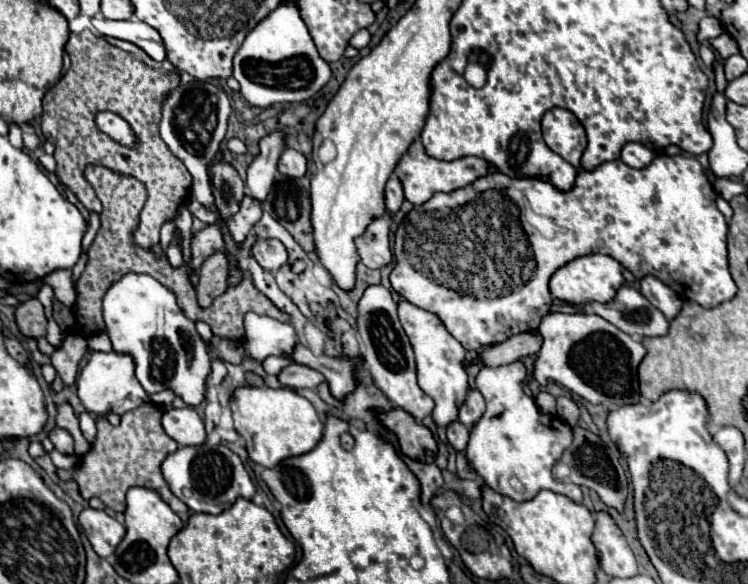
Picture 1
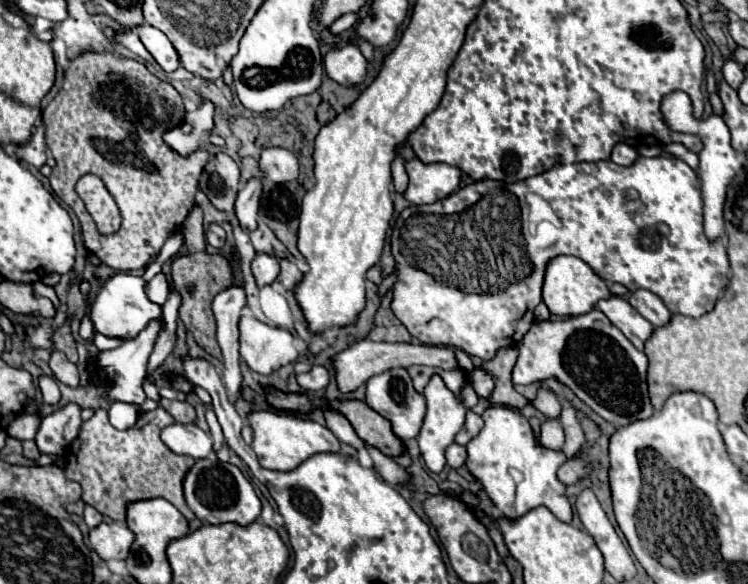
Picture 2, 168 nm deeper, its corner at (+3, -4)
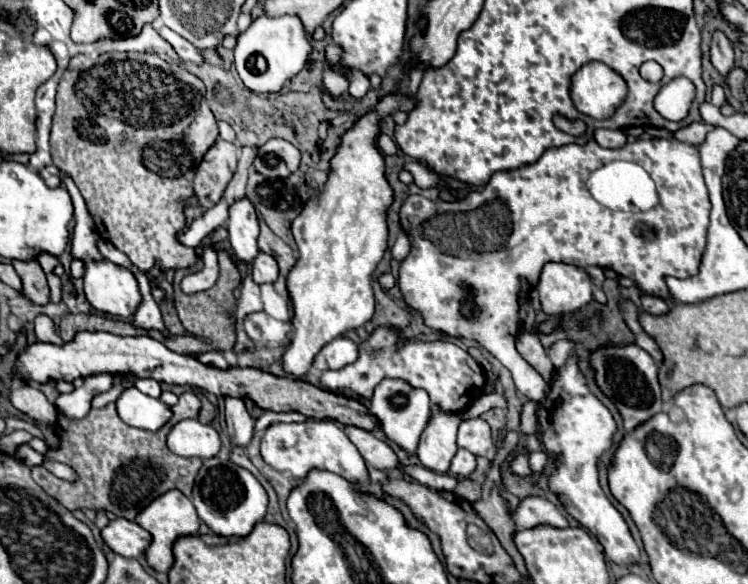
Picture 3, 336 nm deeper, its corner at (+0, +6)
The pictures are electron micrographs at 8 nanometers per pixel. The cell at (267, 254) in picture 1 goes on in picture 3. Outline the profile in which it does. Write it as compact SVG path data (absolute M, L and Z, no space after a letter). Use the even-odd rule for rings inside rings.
M258 254L252 262L252 280L256 284L274 284L278 278L278 264L270 254Z

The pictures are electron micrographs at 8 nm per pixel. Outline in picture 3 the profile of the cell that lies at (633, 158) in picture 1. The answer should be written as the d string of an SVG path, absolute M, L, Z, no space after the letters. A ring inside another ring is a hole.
M598 128L594 130L594 140L602 146L602 148L622 148L626 144L626 134L622 130L606 130L606 128Z

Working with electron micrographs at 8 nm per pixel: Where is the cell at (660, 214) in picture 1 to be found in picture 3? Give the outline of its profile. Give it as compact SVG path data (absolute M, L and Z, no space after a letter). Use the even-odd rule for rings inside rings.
M652 138L652 140L636 140L616 150L600 148L594 140L586 144L566 144L560 148L546 150L540 160L530 166L496 172L490 182L476 194L474 208L462 210L462 206L448 206L448 210L436 206L436 202L424 196L408 196L400 210L400 224L406 230L412 250L408 258L400 266L398 286L406 300L406 304L418 310L426 322L426 326L446 332L456 338L468 338L480 342L496 360L500 360L516 382L516 388L530 400L540 402L546 398L546 382L544 378L518 354L514 342L520 334L518 326L518 294L528 294L536 284L540 270L546 262L572 262L578 268L600 266L612 268L618 276L632 278L636 286L652 296L660 296L662 300L670 300L666 290L664 276L688 278L698 274L698 262L702 258L702 250L706 246L706 228L710 214L708 190L700 170L700 154L696 146L668 140L668 138ZM612 160L630 160L644 166L654 178L658 192L664 194L664 204L654 206L648 212L632 214L632 212L614 212L602 204L598 204L588 188L586 178L594 168L608 164ZM462 284L468 284L476 292L478 314L476 320L462 318L460 300L462 300Z

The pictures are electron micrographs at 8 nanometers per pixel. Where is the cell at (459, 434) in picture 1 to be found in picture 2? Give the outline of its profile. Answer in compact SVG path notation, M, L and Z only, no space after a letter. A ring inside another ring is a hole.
M453 442L453 444L447 448L445 456L447 456L447 464L449 464L451 468L459 468L459 466L463 466L465 460L467 460L467 450L465 450L465 446Z

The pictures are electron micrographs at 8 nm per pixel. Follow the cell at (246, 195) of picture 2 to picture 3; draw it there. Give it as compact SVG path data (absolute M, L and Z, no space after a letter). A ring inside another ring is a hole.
M242 198L230 206L226 228L234 258L242 264L250 264L258 254L258 218L248 198Z

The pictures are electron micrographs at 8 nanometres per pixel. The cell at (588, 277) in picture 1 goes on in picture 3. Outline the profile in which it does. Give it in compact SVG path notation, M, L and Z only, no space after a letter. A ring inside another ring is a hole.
M550 262L542 268L538 298L548 316L574 314L592 300L592 278L576 266Z

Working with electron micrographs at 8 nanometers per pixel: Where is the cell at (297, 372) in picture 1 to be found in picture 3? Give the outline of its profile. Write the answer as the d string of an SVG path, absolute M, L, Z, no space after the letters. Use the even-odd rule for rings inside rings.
M340 336L326 344L314 360L314 366L320 370L340 370L346 364L352 364L358 358L358 346L346 336Z

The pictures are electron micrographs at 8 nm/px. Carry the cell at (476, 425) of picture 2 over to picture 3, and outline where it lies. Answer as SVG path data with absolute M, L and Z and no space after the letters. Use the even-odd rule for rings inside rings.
M482 418L462 420L458 428L458 446L470 450L474 456L490 456L494 448L490 426Z

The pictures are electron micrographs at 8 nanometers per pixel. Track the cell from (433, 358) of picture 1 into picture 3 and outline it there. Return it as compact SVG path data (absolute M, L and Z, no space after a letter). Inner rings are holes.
M432 406L432 414L434 418L430 418L430 426L426 426L426 430L422 432L416 454L424 468L438 474L446 474L450 468L450 460L458 450L456 430L462 422L462 416L442 414L438 406Z

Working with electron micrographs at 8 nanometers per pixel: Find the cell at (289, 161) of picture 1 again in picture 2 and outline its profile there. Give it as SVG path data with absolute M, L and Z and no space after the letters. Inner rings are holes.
M267 148L261 152L259 168L265 172L267 180L277 184L285 184L297 180L299 176L299 162L293 152L285 148Z

